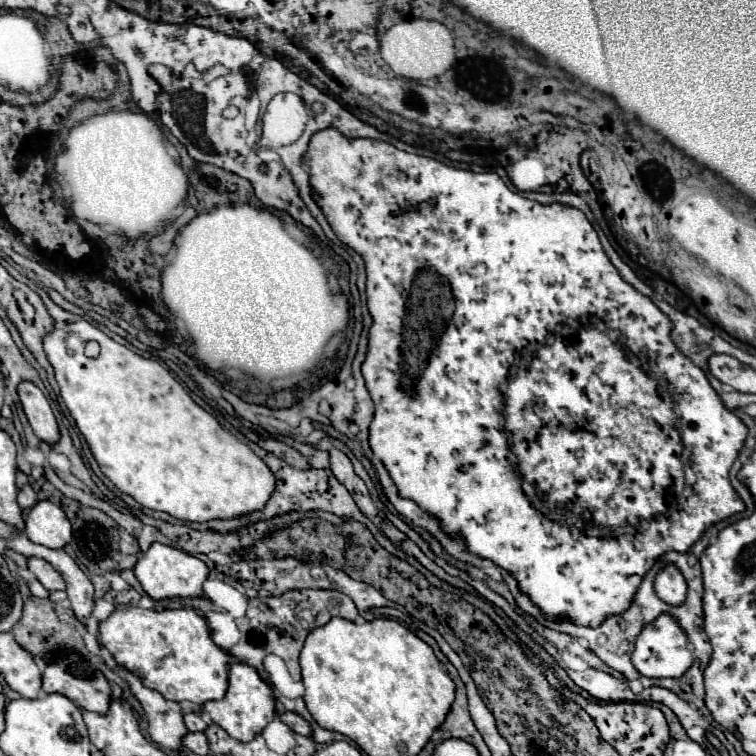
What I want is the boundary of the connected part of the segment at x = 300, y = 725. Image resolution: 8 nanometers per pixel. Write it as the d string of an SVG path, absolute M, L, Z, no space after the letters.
M286 712L286 714L280 714L282 720L296 732L296 734L302 734L302 736L312 736L312 726L310 722L306 722L302 716L294 714L294 712Z

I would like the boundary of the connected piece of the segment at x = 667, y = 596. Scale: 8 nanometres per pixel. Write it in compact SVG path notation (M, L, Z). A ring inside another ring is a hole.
M666 564L654 582L656 594L666 602L666 604L682 604L686 598L686 580L682 578L682 572L674 564Z

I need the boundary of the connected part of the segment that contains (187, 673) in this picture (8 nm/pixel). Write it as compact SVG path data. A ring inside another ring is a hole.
M132 606L128 610L114 610L110 618L100 622L98 632L114 662L136 674L146 688L160 692L166 700L206 704L226 694L228 670L234 656L212 640L206 618L192 608L158 612Z

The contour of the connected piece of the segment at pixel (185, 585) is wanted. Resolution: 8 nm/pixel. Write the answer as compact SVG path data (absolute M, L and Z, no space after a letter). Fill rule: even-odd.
M154 542L148 548L148 552L144 552L140 556L138 564L134 566L134 574L136 574L138 582L142 584L142 588L146 590L146 594L154 600L174 598L174 596L190 598L190 596L202 594L202 584L208 578L208 566L200 558L196 558L180 548L172 548L172 546Z

